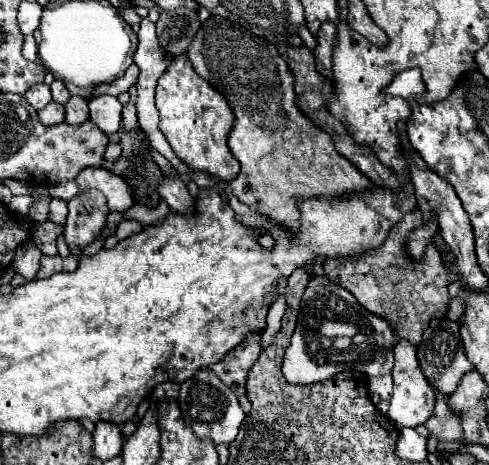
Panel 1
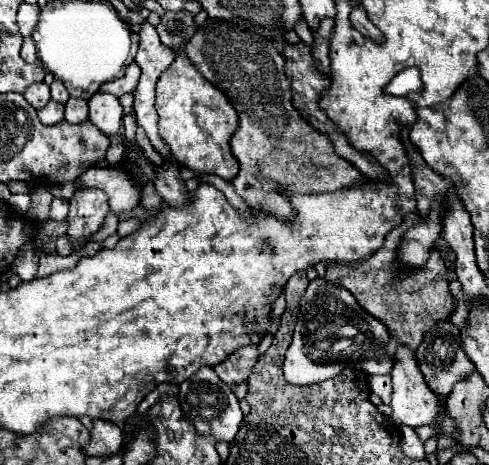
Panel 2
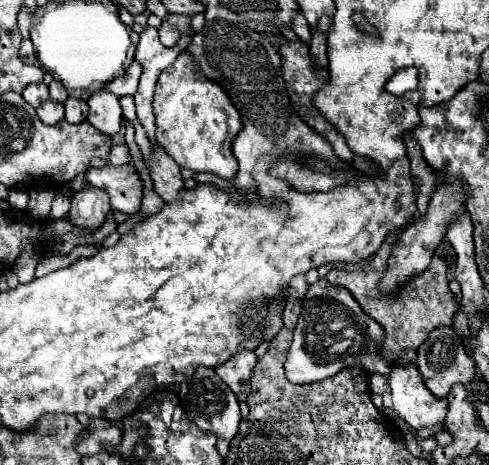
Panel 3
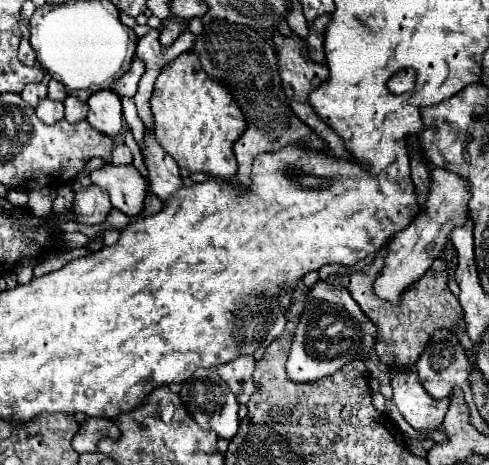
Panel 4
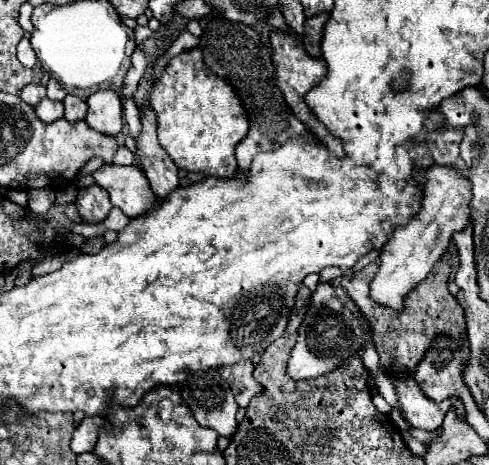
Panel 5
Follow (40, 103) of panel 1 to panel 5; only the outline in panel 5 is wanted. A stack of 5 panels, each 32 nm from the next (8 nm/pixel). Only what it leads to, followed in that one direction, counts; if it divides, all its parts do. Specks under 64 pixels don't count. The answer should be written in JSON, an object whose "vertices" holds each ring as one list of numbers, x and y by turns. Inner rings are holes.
{"vertices":[[28,84,22,92,20,92,20,98,30,104,30,106,36,106,42,98,46,96,46,86,42,84]]}

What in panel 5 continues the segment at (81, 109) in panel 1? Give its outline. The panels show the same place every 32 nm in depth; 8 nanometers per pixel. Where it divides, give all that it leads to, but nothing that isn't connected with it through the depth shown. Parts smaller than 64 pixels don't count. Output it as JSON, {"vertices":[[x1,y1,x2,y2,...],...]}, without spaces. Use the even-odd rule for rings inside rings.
{"vertices":[[68,94,68,96,62,100,62,104,64,104,64,118,66,118,68,122,84,120,86,110,88,110,88,106,86,106,86,102,84,102,84,100,80,100,78,96]]}

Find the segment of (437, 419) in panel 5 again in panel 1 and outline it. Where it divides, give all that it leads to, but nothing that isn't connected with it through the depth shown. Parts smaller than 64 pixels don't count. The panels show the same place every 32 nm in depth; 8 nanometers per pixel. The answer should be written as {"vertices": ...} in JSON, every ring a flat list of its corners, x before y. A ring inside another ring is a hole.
{"vertices":[[400,340,394,348,394,358,396,364,392,368,392,378,394,378,394,392,392,392,392,400,390,400,390,410,388,416,390,420,394,420,396,426,420,426,426,424,426,420,434,414,434,404,436,404,436,394,430,388,428,380,424,378,424,374,420,372,418,360,416,360,416,348,412,344,408,344,406,340]]}

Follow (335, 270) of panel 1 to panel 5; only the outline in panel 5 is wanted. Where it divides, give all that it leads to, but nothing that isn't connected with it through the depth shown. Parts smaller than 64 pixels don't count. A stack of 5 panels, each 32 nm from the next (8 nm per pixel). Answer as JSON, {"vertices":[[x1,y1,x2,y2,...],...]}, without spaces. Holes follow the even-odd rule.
{"vertices":[[376,260,374,264,369,264,362,270,355,272,352,280,340,280,340,282,342,282,344,290,348,292,348,298,360,310,362,318,366,318,366,322,368,322,368,328,372,332,372,340,374,340,378,356,380,356,380,366,384,368,386,374,390,374,390,376,412,374,416,370,418,362,424,358,426,350,432,346,434,338,440,334,454,338,458,342,458,346,464,344,466,322,464,322,462,308,456,304,456,298,448,290,448,276,450,276,448,264,436,264,436,268,430,272,430,276,406,296,404,310,392,312,390,308,374,306,368,300,368,280,372,280,378,262,380,260]]}

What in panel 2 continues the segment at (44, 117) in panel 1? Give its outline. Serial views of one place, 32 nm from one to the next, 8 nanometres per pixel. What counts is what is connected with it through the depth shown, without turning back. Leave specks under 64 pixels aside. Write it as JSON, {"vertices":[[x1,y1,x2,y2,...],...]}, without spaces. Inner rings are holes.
{"vertices":[[50,100,44,108,38,110,38,118,40,118,40,122,46,124,46,126,58,124,58,122,64,120,64,106,58,104,58,102,54,102,54,100]]}

